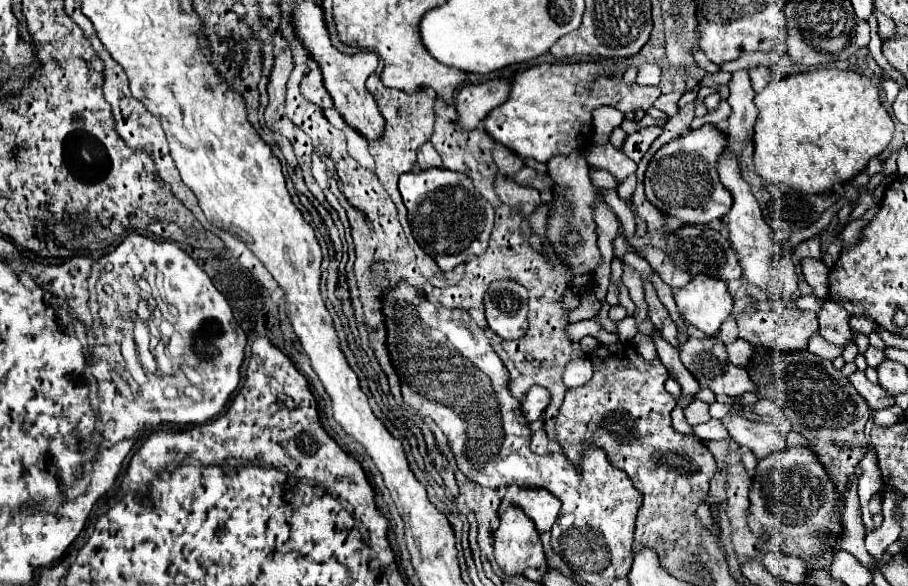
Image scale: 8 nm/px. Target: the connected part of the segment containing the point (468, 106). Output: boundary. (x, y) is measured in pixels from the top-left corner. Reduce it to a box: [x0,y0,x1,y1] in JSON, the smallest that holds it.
[455,78,509,130]

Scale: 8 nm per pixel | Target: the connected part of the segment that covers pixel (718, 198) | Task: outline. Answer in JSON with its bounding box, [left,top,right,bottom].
[645,124,733,224]

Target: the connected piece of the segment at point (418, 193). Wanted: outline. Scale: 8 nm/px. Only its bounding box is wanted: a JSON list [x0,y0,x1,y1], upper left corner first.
[399,170,493,272]

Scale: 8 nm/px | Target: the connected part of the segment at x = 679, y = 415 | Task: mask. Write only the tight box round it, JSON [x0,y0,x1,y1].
[671,404,693,436]

